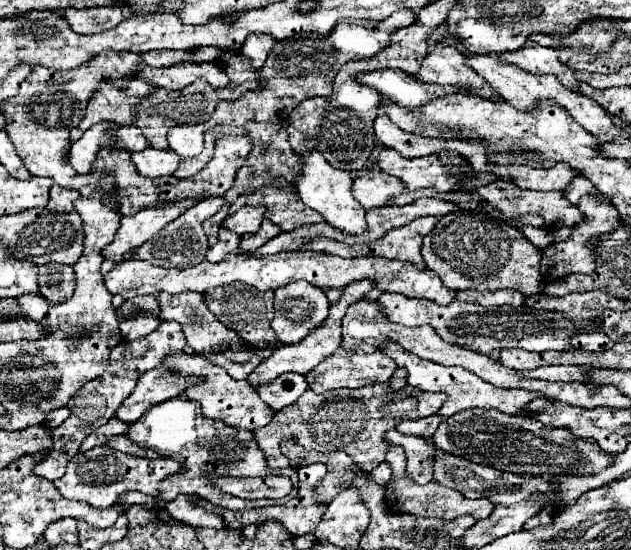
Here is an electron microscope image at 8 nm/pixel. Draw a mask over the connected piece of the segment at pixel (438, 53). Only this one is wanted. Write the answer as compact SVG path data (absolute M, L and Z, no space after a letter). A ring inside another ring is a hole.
M434 44L430 48L430 54L420 60L420 72L416 78L420 82L430 82L430 84L450 84L456 88L466 90L472 96L488 98L492 102L500 102L500 94L492 90L492 86L478 76L464 60L464 52L456 46L448 44Z

